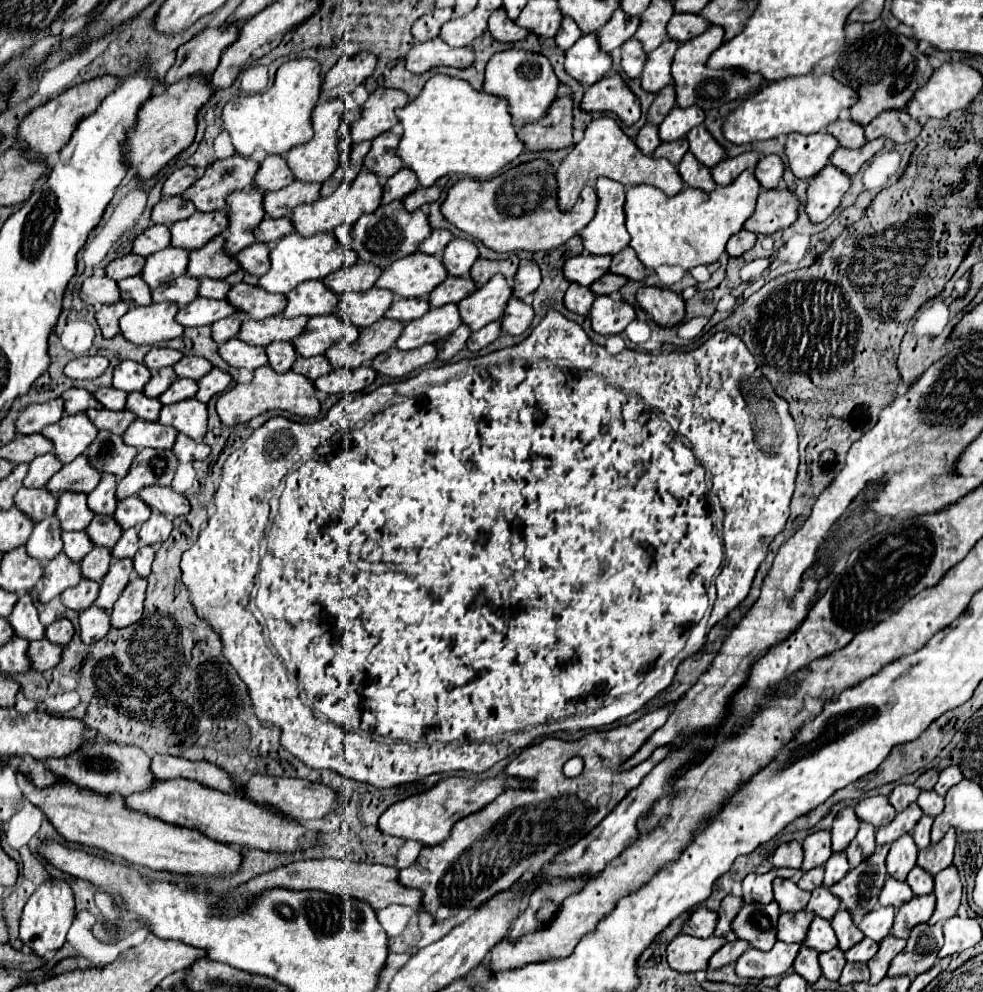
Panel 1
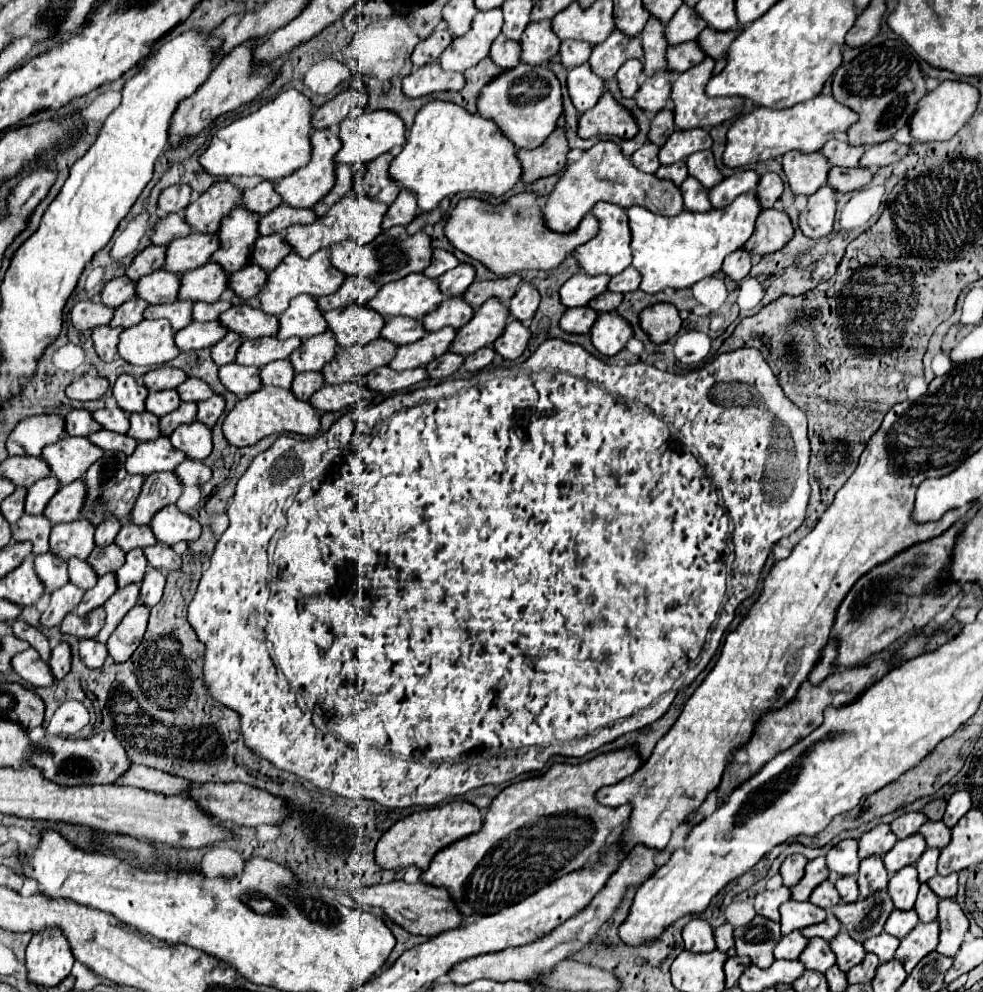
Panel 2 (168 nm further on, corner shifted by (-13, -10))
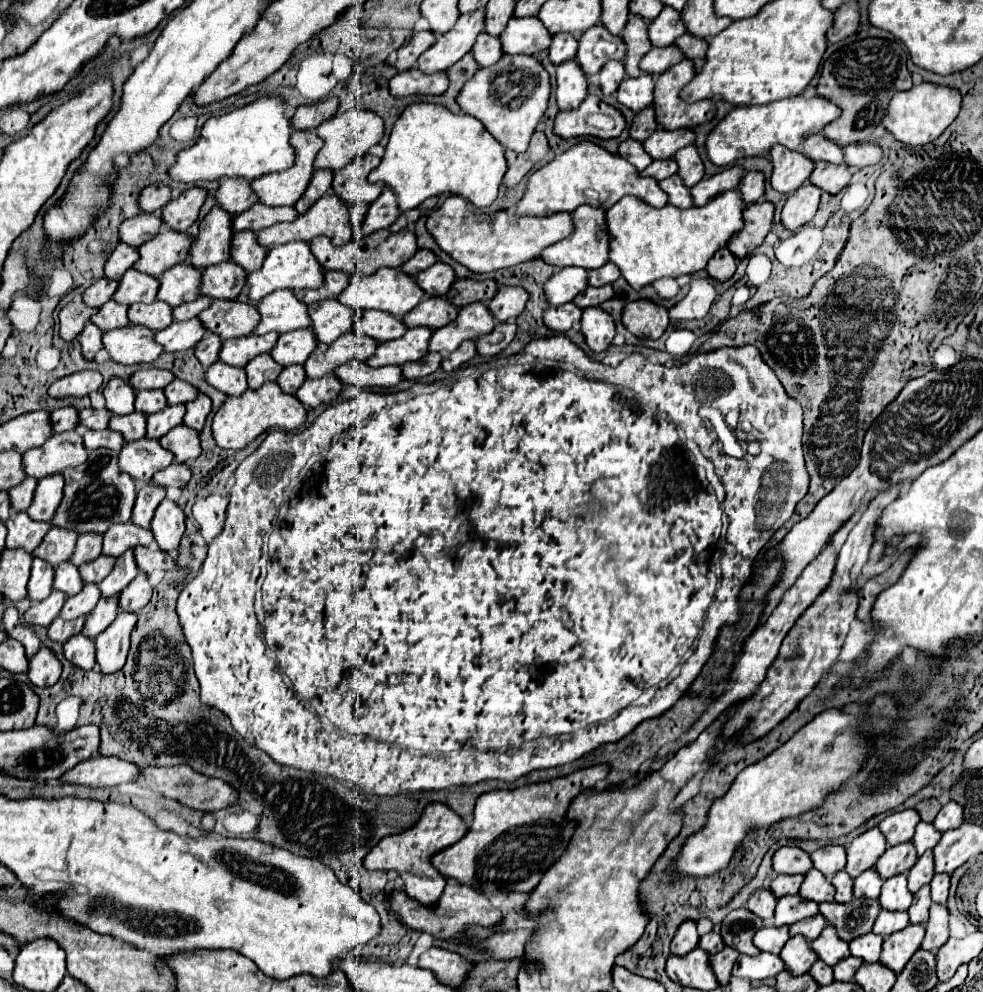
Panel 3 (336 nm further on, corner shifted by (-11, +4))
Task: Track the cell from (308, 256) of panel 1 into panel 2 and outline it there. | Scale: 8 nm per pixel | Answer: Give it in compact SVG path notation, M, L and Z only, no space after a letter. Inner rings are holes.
M317 250L313 256L305 258L297 258L297 254L289 254L283 258L283 262L267 276L267 282L263 286L263 290L259 292L259 300L261 300L261 310L267 314L281 314L287 306L289 300L299 296L299 294L309 294L313 298L319 296L329 296L333 294L341 282L345 280L345 276L337 270L333 270L333 266L329 266L329 254L327 250Z

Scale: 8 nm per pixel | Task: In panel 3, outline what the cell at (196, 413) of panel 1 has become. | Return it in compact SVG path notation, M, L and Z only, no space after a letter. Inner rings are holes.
M183 424L171 428L171 432L167 432L167 436L161 438L161 444L175 454L177 462L195 460L201 454L199 432L191 432L191 428L183 428Z

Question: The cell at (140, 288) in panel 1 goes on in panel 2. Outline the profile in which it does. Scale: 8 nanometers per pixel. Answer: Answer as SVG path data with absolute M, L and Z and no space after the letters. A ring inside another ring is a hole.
M133 298L133 300L121 304L115 310L115 316L113 316L113 320L111 320L109 326L113 326L113 328L117 328L117 326L131 328L131 326L135 326L135 324L139 324L143 320L141 318L143 310L145 310L145 302L141 302L139 298Z

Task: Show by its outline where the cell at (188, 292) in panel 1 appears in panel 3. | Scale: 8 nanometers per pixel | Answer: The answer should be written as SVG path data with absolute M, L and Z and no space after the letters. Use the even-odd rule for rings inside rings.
M155 300L151 304L131 304L129 308L129 322L131 324L143 324L155 332L167 328L167 324L173 322L171 308L163 304L161 300Z

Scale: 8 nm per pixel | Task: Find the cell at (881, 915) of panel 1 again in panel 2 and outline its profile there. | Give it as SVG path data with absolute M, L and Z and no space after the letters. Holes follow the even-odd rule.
M879 934L877 938L869 938L863 942L863 948L865 952L869 954L875 954L879 958L879 962L889 962L893 960L893 954L899 946L899 940L897 938L889 938L889 934Z

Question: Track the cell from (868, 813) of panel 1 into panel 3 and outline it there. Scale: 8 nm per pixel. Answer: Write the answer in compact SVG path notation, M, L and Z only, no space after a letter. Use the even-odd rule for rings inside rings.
M871 828L857 836L849 846L847 846L847 866L845 872L857 878L863 870L875 866L877 858L885 852L887 842L883 840L883 834L879 828Z

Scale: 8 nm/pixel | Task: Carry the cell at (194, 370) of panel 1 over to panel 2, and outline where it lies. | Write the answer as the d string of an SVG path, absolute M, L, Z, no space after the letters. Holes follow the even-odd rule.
M187 378L181 386L177 386L177 394L181 402L201 402L213 396L213 390L209 390L205 382L197 382L197 378Z

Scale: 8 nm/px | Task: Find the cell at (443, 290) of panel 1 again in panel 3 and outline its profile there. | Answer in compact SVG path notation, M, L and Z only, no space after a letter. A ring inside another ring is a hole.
M431 296L431 298L425 298L419 306L415 306L409 314L405 314L403 322L407 328L429 326L437 330L445 324L451 324L457 314L459 314L459 308L455 308L455 304L451 306L447 298Z

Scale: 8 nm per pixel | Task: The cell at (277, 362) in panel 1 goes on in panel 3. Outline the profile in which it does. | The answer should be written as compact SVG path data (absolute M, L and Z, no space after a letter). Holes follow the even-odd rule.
M271 354L255 356L255 360L245 366L249 388L261 388L267 380L277 380L281 370L283 366L275 364L275 360L271 360Z

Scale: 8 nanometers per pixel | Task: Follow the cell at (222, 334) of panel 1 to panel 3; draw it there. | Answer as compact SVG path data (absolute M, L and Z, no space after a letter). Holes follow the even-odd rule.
M209 332L207 336L203 336L203 340L195 346L195 356L199 358L199 362L203 364L203 368L209 368L213 362L219 360L219 348L221 348L223 340L219 340L219 336L215 336L213 332Z

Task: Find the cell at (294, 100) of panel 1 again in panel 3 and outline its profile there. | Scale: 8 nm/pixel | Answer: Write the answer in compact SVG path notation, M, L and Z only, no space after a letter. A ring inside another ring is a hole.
M263 96L223 116L209 118L203 124L197 142L179 152L169 174L171 178L187 184L197 180L219 180L223 176L243 176L247 180L255 180L263 174L291 168L295 162L295 148L291 148L289 140L291 118L287 116L287 102L281 96Z

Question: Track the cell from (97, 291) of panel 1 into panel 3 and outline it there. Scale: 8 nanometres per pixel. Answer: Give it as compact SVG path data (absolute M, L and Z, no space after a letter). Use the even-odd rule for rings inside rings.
M79 298L71 300L69 304L65 304L59 312L59 334L65 342L71 342L73 338L77 338L81 334L81 330L85 328L85 324L89 322L89 318L95 314L95 310L99 308L87 308Z

